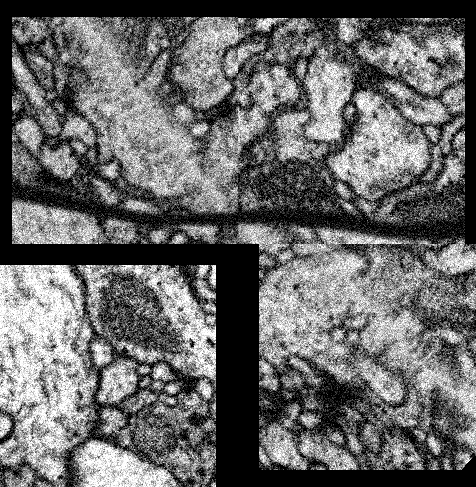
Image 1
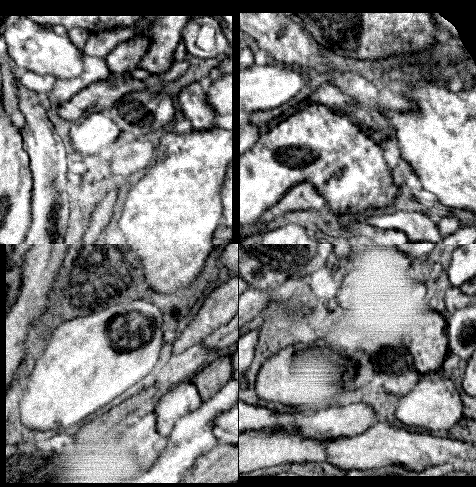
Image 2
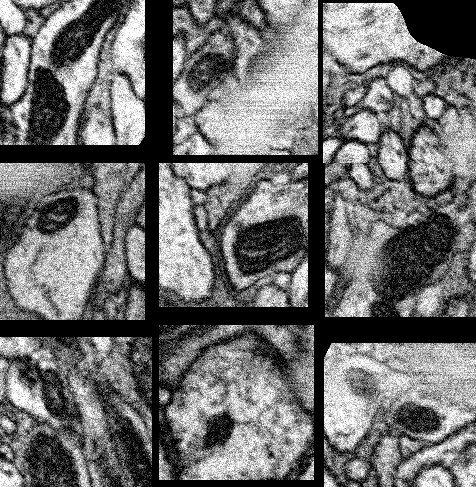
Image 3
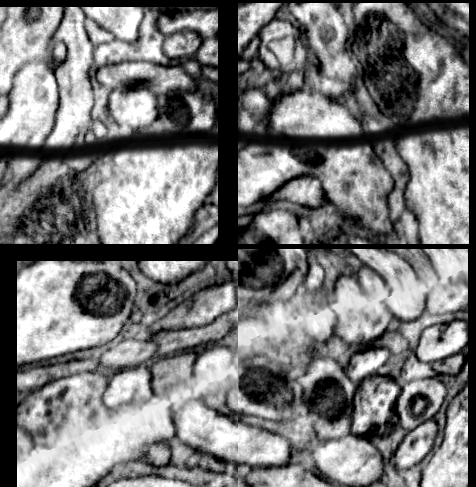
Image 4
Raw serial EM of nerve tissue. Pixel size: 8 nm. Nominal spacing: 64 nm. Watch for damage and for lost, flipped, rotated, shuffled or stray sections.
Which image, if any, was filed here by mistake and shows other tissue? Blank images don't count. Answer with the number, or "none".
1

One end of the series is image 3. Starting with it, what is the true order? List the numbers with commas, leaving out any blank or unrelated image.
3, 2, 4

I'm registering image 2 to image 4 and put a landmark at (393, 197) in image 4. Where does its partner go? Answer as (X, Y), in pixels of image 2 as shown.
(386, 159)

